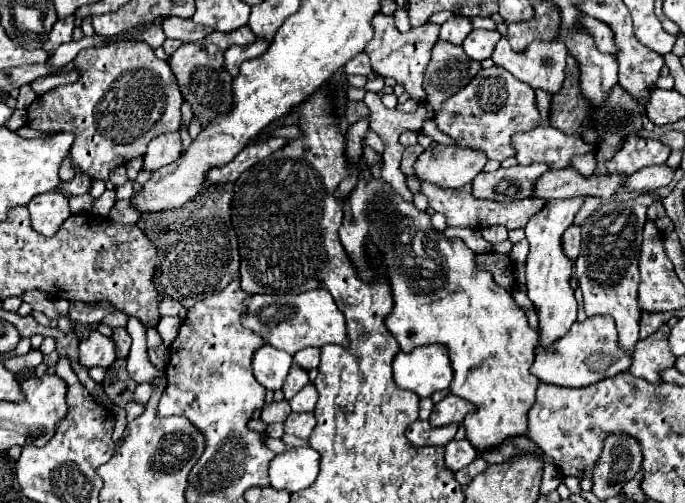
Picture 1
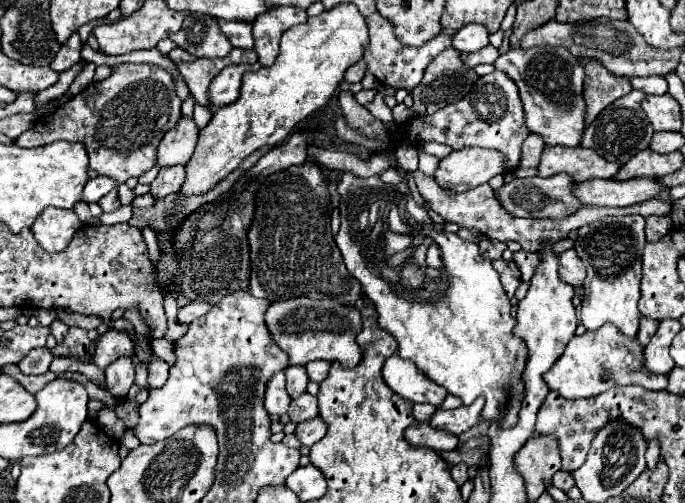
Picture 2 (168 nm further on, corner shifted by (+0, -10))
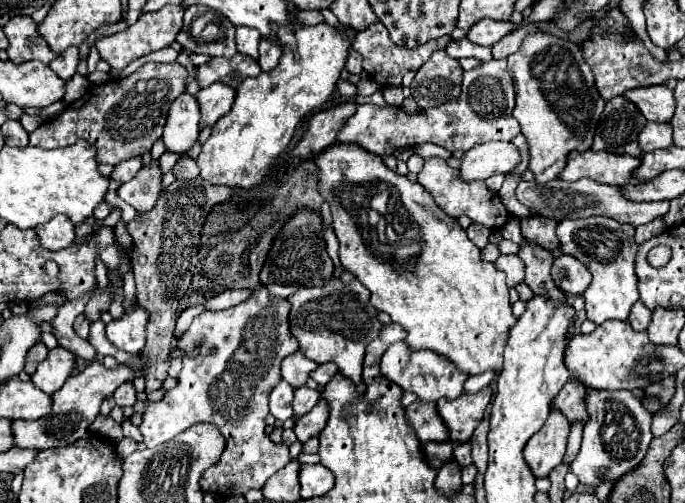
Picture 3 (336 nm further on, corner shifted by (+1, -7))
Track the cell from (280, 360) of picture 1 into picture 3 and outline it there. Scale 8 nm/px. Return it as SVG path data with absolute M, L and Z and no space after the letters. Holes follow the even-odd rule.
M281 381L279 385L273 387L271 395L269 395L269 409L271 415L279 421L285 421L289 417L293 417L291 411L291 401L293 401L293 387L287 385L285 381Z

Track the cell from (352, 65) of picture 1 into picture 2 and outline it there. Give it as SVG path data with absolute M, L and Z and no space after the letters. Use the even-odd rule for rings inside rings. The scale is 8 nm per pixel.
M358 60L356 64L352 64L352 66L346 70L344 80L346 80L346 82L360 82L362 76L364 76L364 72L366 72L366 62L364 62L364 60Z

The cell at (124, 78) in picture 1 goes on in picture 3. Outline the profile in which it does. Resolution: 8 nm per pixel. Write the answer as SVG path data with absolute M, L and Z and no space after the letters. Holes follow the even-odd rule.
M145 63L125 79L111 79L103 85L91 85L87 93L65 107L65 111L49 121L43 121L29 133L29 145L55 149L67 147L77 139L85 139L97 147L99 163L119 165L127 159L143 157L153 143L161 139L167 111L171 103L185 91L187 71L175 63Z

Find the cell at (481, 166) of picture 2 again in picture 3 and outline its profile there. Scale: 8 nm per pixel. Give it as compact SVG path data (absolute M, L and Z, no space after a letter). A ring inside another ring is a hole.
M491 141L491 143L475 145L471 151L463 153L459 175L467 183L489 179L491 175L513 171L519 159L521 159L519 151L513 143Z

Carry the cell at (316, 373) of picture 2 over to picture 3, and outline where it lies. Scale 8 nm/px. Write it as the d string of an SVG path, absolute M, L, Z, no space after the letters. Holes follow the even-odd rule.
M321 363L321 365L311 373L311 377L313 377L321 387L325 387L325 383L327 383L335 373L337 373L335 363Z

